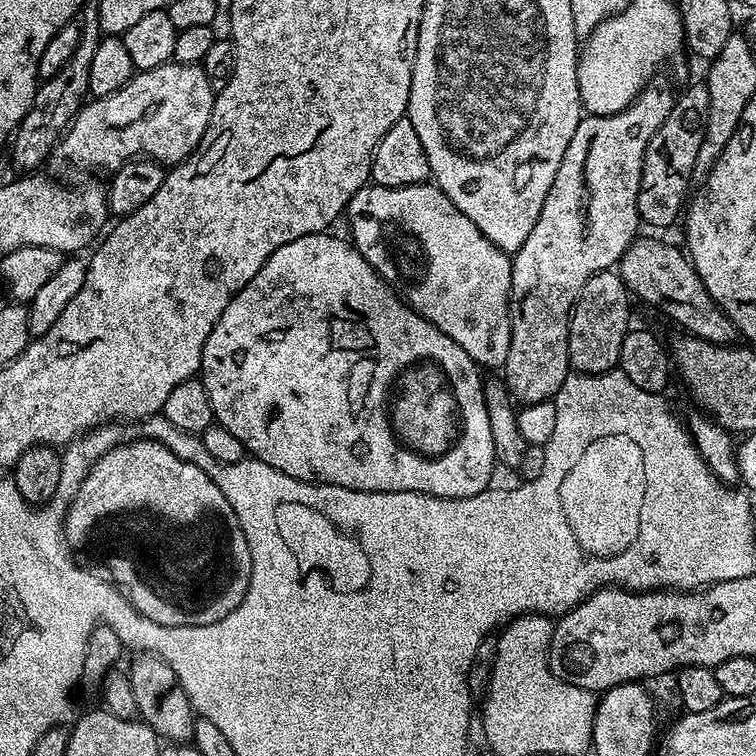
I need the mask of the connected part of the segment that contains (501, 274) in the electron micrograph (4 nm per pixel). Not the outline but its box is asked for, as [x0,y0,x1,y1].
[346,182,512,369]

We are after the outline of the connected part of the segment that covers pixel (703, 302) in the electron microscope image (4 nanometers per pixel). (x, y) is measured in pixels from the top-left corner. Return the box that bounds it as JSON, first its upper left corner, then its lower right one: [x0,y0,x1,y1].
[618,240,738,345]

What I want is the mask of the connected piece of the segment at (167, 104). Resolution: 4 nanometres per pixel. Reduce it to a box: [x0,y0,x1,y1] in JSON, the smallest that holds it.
[54,62,216,173]

